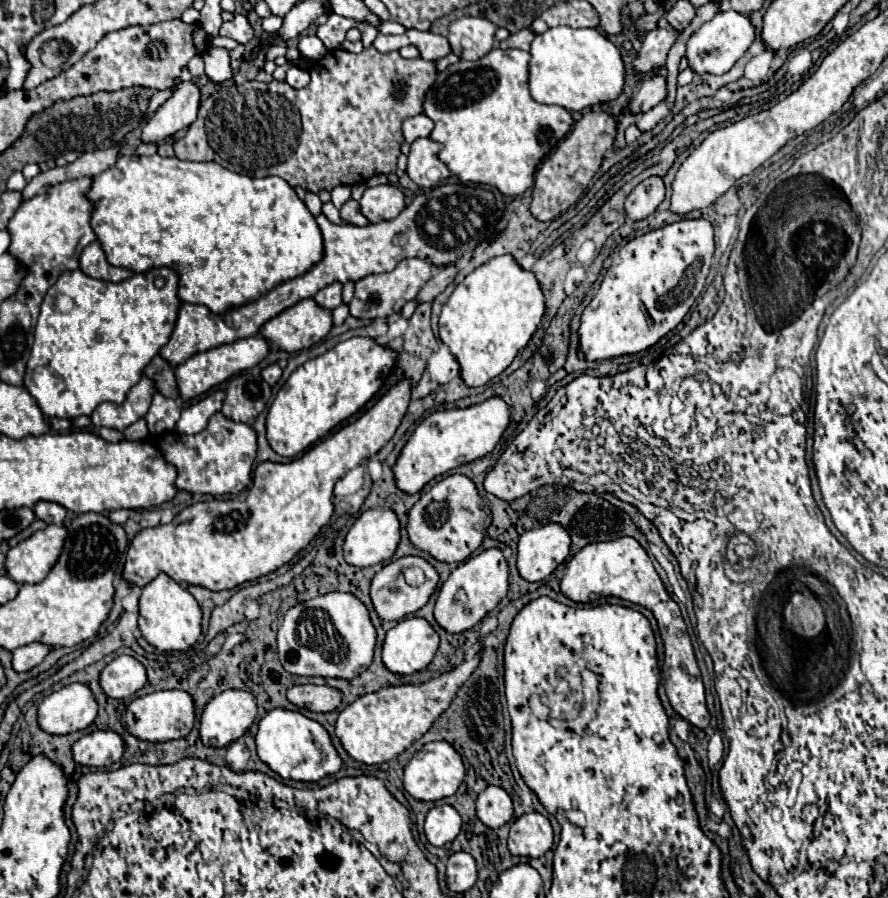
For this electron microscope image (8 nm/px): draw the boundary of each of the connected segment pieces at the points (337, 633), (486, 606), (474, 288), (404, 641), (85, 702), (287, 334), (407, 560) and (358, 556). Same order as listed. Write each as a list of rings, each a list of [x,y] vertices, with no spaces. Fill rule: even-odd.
[[[329,592],[295,604],[277,632],[277,650],[283,668],[299,676],[347,678],[359,674],[373,660],[377,644],[375,626],[367,606],[353,594]]]
[[[489,548],[459,564],[439,590],[435,604],[435,620],[451,634],[473,628],[487,612],[491,612],[509,590],[509,568],[499,548]]]
[[[511,254],[491,258],[477,270],[473,270],[461,284],[455,286],[451,298],[441,310],[439,316],[439,336],[451,348],[451,354],[461,364],[461,376],[467,386],[483,386],[491,378],[499,376],[517,356],[519,350],[527,346],[533,332],[539,326],[539,320],[545,312],[545,296],[533,272],[523,270]]]
[[[405,618],[393,626],[383,642],[383,662],[395,674],[413,674],[433,660],[439,636],[425,618]]]
[[[73,682],[51,692],[39,704],[39,724],[49,734],[71,734],[97,718],[97,702],[89,686]]]
[[[307,298],[267,320],[259,334],[285,352],[299,352],[321,342],[331,326],[331,312],[317,308],[313,298]]]
[[[403,556],[403,558],[397,558],[389,564],[385,564],[371,580],[371,600],[373,600],[373,606],[377,610],[377,614],[383,618],[383,620],[401,620],[405,618],[407,614],[413,614],[417,612],[419,608],[423,608],[429,600],[429,596],[435,592],[439,584],[439,574],[437,570],[421,556]],[[407,566],[419,566],[423,572],[425,572],[425,582],[421,586],[409,586],[403,578],[403,570]]]
[[[365,510],[347,532],[343,554],[353,566],[373,566],[389,560],[401,540],[401,524],[393,510]]]

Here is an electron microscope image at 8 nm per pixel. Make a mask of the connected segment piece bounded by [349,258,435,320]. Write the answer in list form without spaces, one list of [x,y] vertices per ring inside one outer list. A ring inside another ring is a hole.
[[[411,258],[411,260],[399,262],[393,272],[371,274],[371,276],[355,282],[355,298],[349,302],[349,314],[353,318],[373,320],[373,318],[387,318],[387,316],[391,316],[395,312],[401,312],[403,304],[413,300],[413,296],[417,296],[421,284],[425,284],[429,280],[433,268],[435,266],[429,260]]]

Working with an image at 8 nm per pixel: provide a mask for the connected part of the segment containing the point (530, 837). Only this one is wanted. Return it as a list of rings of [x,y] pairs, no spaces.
[[[529,812],[519,816],[509,832],[509,850],[515,856],[539,858],[553,846],[551,822],[539,814]]]

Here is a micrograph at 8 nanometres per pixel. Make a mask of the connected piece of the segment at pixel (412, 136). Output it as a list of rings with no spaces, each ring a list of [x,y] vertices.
[[[419,114],[419,116],[413,116],[413,118],[407,118],[403,122],[403,136],[405,140],[411,144],[415,142],[417,138],[427,138],[433,130],[433,120],[425,114]]]

